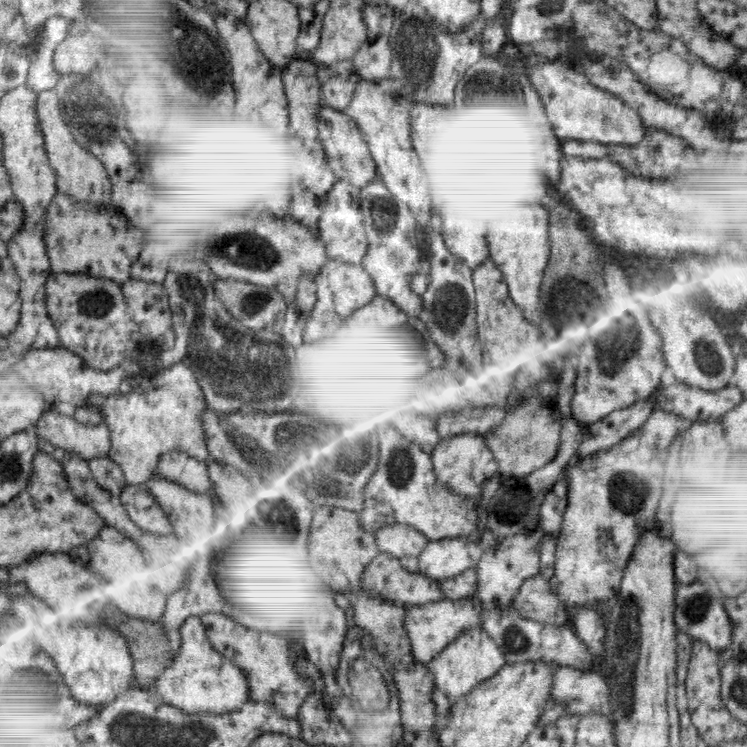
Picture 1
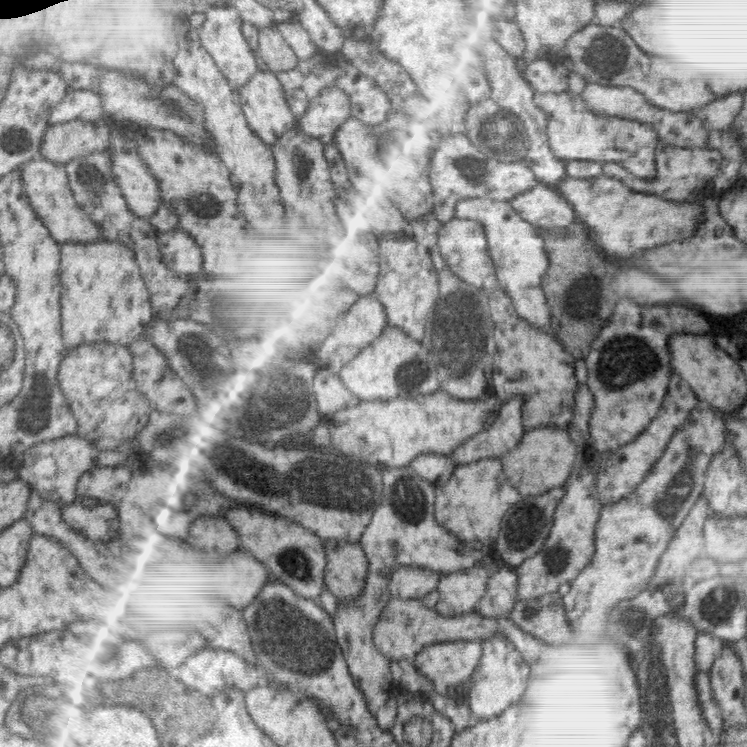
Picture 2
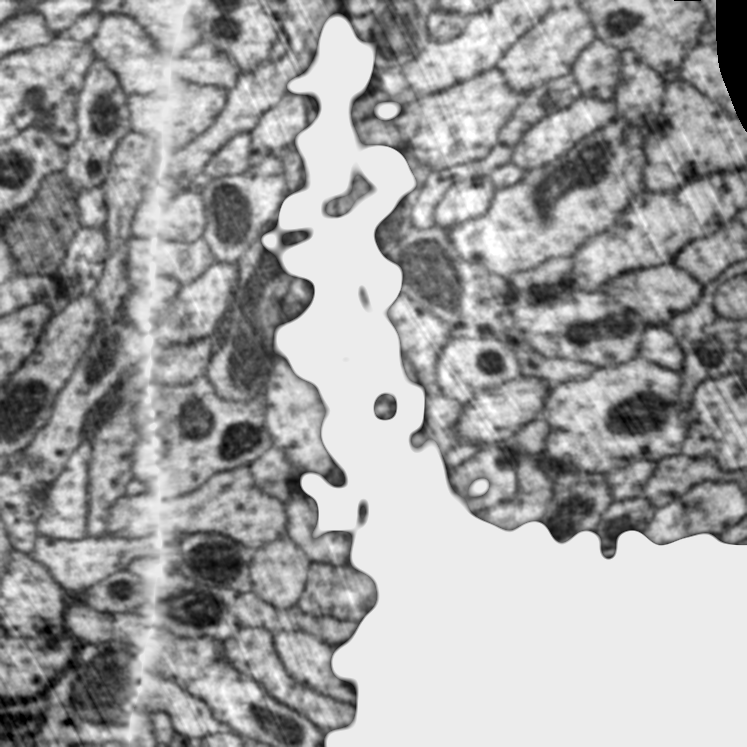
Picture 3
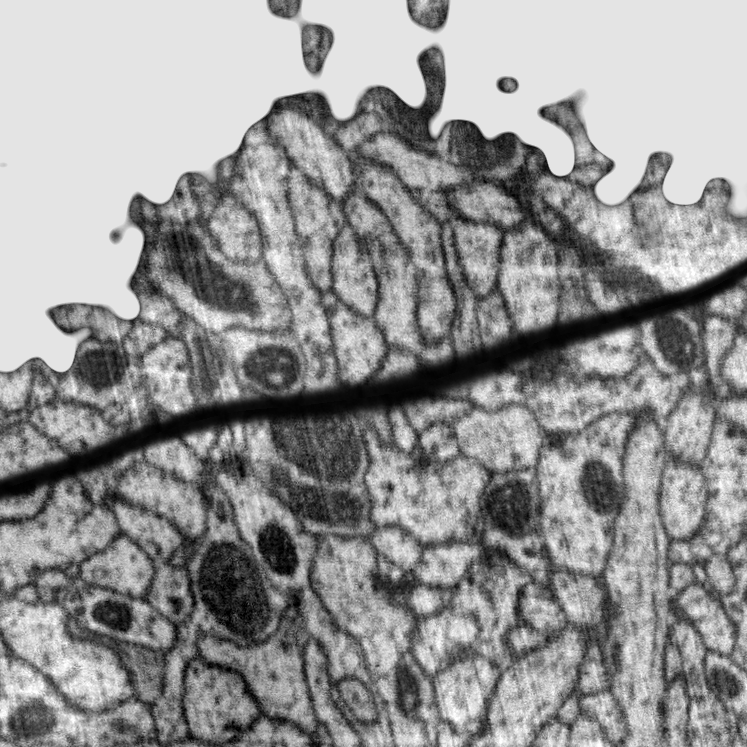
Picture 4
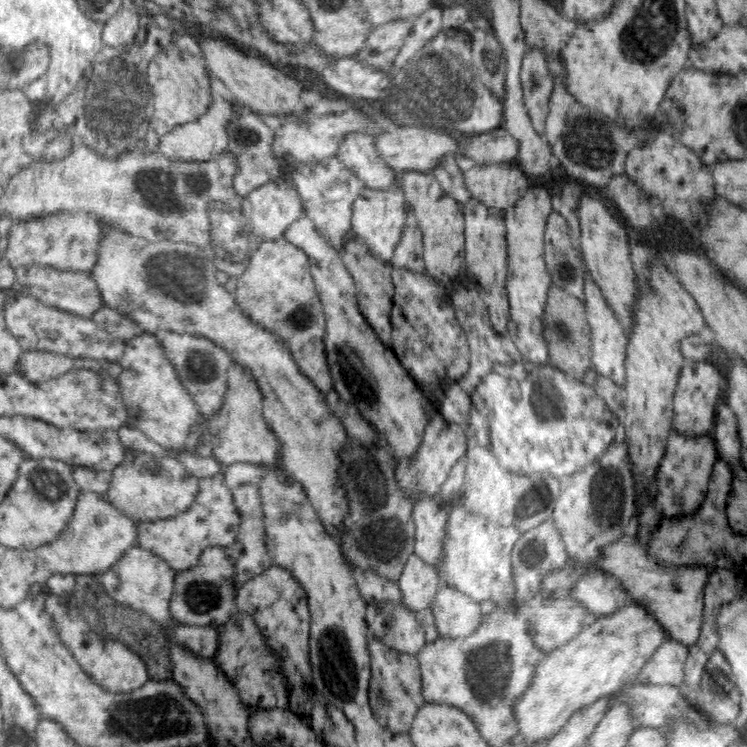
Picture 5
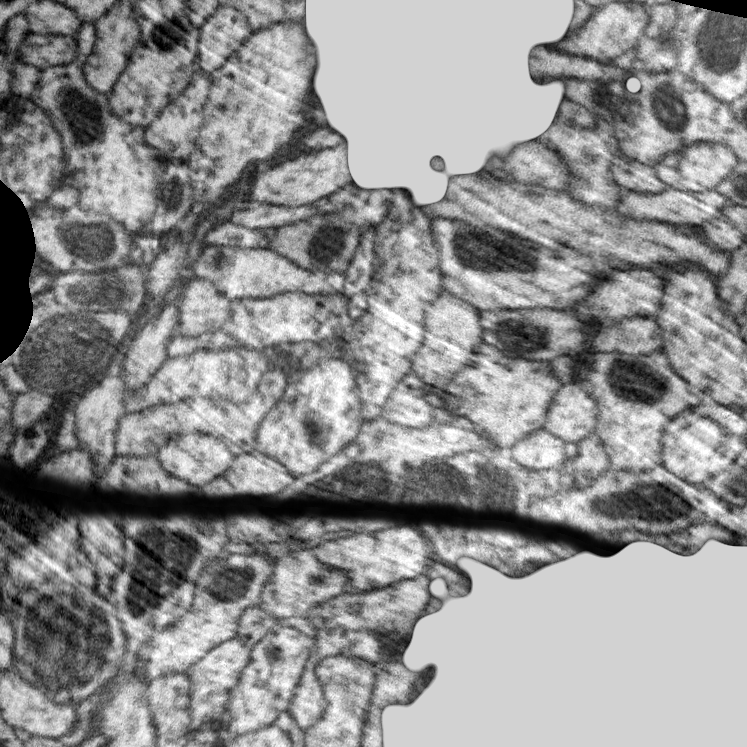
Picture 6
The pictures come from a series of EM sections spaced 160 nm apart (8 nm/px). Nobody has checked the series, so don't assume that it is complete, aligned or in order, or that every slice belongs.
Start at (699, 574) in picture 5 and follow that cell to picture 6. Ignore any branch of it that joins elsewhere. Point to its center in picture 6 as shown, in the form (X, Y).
(686, 208)

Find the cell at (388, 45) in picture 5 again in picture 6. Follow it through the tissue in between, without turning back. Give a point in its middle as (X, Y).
(28, 407)

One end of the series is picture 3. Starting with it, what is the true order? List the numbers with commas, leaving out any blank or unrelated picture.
3, 2, 1, 4, 6, 5

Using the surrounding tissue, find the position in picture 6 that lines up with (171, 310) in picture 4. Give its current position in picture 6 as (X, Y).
(219, 583)

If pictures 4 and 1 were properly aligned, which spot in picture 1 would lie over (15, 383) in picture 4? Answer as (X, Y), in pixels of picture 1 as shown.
(6, 323)

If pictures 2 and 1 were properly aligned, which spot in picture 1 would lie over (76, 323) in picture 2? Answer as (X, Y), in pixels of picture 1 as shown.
(72, 255)

